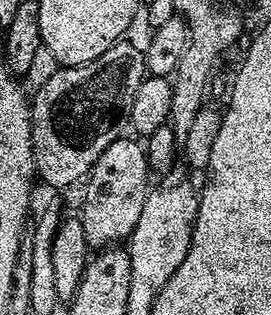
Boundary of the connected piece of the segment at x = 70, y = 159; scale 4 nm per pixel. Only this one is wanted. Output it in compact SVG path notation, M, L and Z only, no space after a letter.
M128 39L115 41L110 51L102 51L98 59L85 65L70 65L53 68L53 73L40 85L36 94L31 94L32 110L32 158L36 164L35 176L56 189L64 189L75 181L83 182L91 173L98 155L110 147L129 128L130 107L138 83L146 76L145 54L141 46L131 45Z

